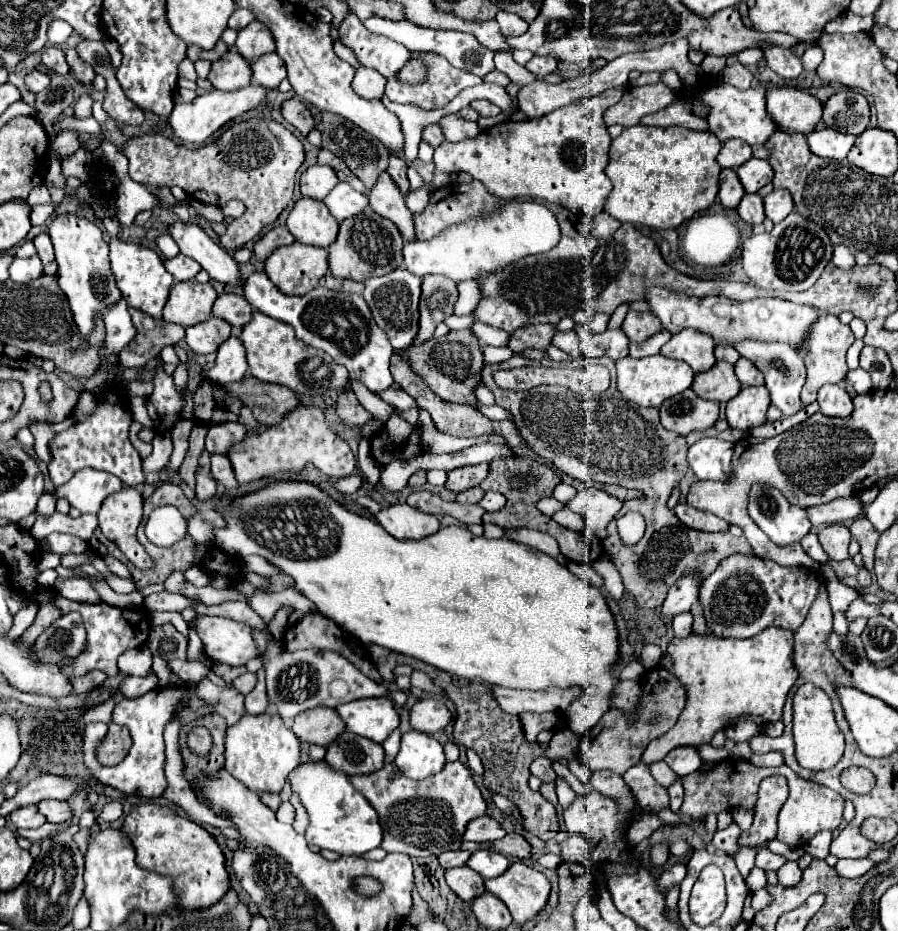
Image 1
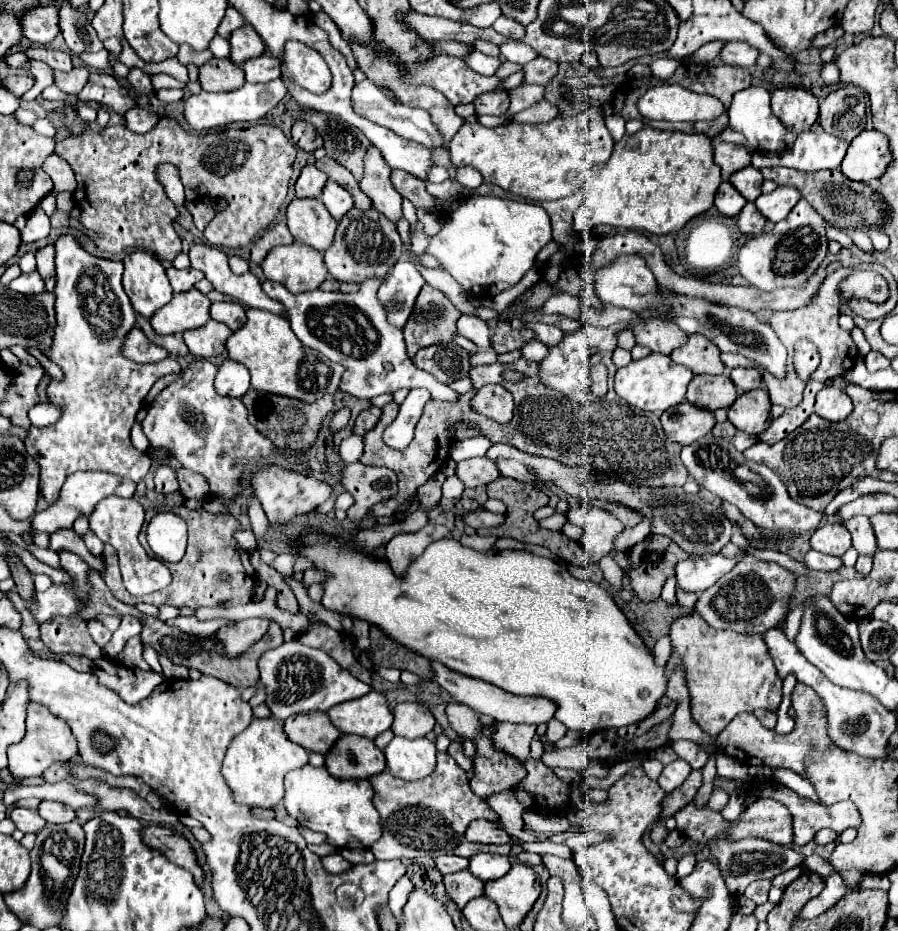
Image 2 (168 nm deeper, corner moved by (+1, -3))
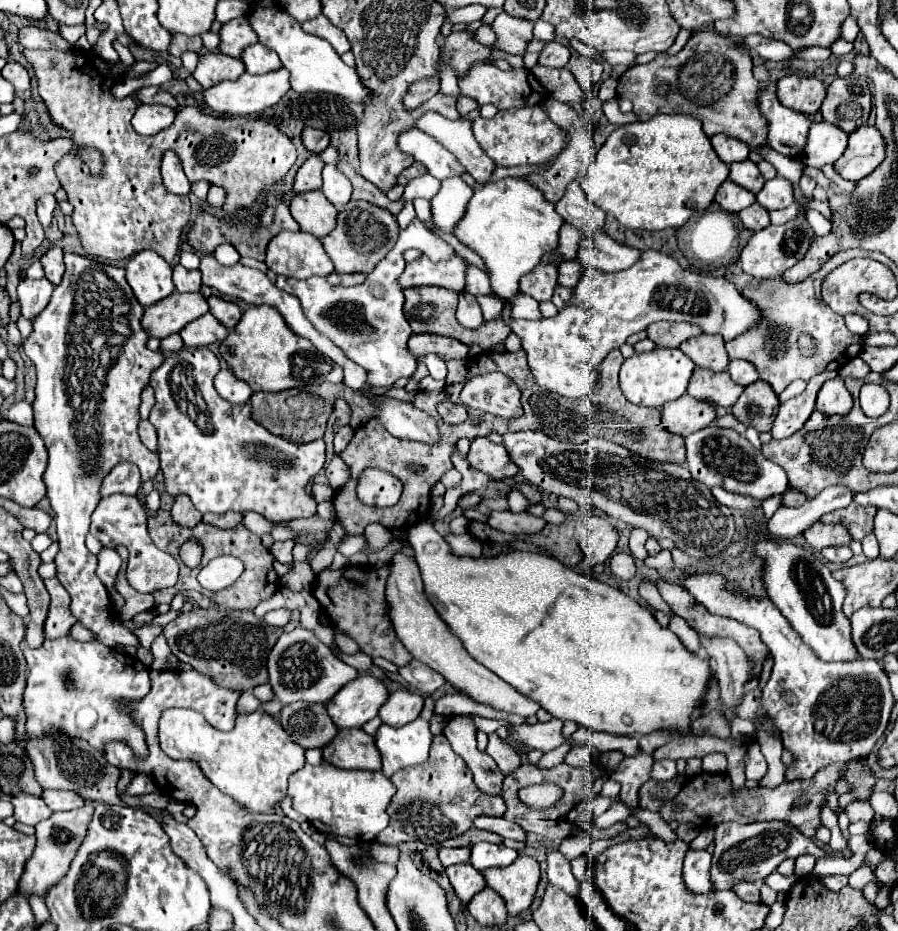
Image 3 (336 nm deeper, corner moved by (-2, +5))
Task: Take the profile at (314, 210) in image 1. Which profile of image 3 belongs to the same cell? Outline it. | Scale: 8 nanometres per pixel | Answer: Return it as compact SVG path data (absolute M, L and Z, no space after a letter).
M307 191L293 195L289 203L293 219L299 223L301 231L323 239L331 233L337 219L337 209L327 201L321 191Z

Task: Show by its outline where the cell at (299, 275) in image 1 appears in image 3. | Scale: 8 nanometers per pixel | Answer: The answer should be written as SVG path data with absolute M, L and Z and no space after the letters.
M303 231L275 235L267 245L265 263L273 273L293 279L309 279L311 275L327 277L333 271L333 263L321 241Z

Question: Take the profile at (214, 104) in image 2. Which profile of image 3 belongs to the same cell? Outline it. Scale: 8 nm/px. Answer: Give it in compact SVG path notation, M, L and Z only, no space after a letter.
M287 69L263 73L263 75L251 75L243 73L237 81L223 81L203 91L203 101L213 113L225 113L225 115L253 115L261 113L269 107L273 107L285 93L289 91L289 73Z

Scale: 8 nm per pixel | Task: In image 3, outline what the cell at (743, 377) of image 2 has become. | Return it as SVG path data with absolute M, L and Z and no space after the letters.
M731 359L727 371L729 371L731 379L737 381L739 385L743 385L743 387L751 385L751 383L755 383L759 379L759 373L757 373L755 365L745 361L745 359Z

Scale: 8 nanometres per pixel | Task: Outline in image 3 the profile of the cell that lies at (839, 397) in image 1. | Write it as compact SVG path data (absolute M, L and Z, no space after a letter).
M841 377L823 383L817 395L817 409L825 415L845 415L853 407L853 397Z

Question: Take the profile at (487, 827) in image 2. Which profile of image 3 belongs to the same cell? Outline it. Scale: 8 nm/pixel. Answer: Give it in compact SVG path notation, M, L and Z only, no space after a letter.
M481 815L481 817L477 817L473 821L473 825L477 829L485 829L485 831L497 833L497 835L501 835L505 839L525 841L525 831L519 825L515 825L515 823L511 823L511 821L503 819L503 817L487 817L487 815Z

